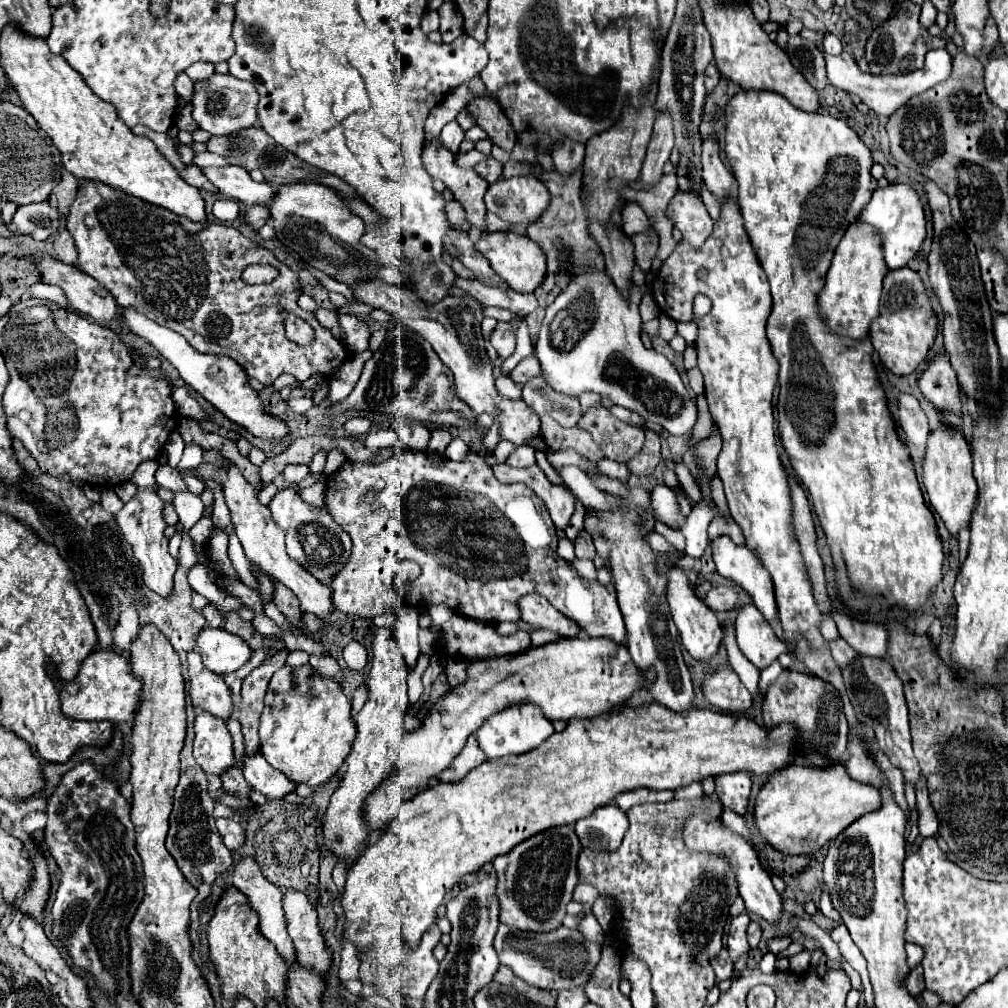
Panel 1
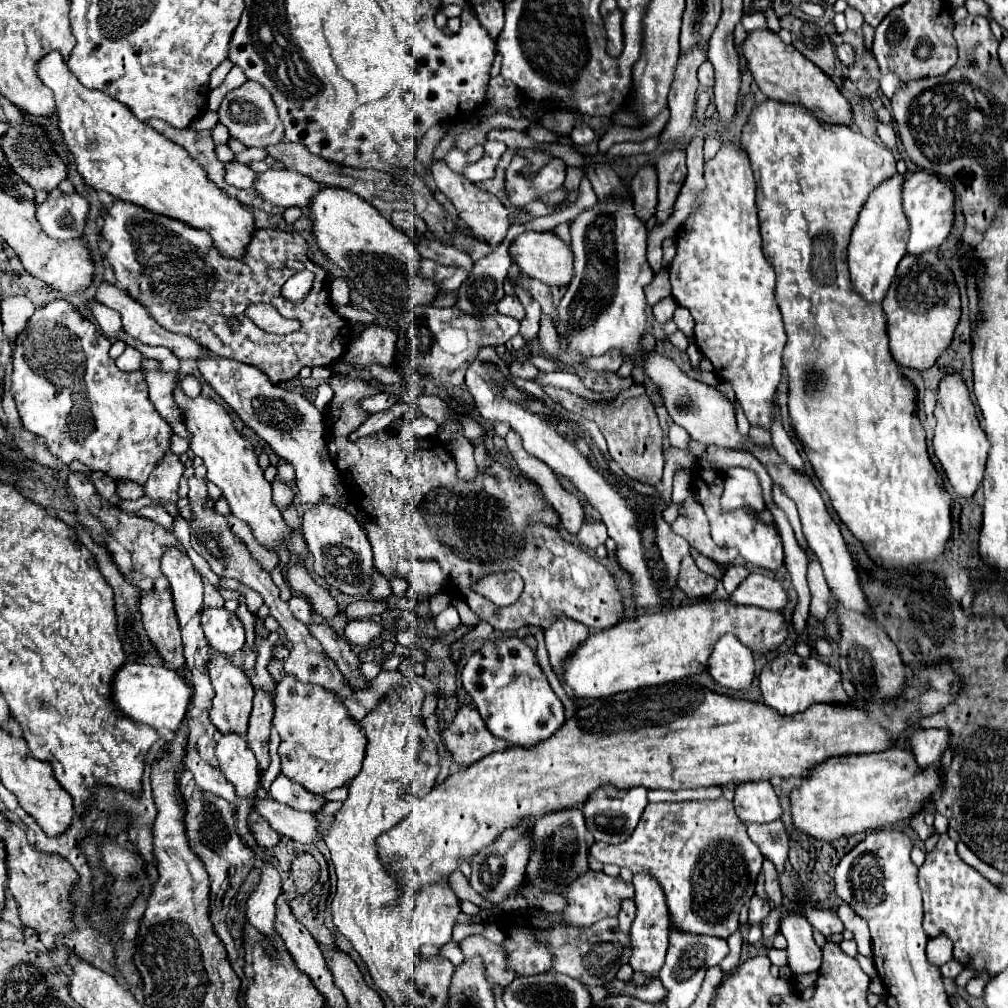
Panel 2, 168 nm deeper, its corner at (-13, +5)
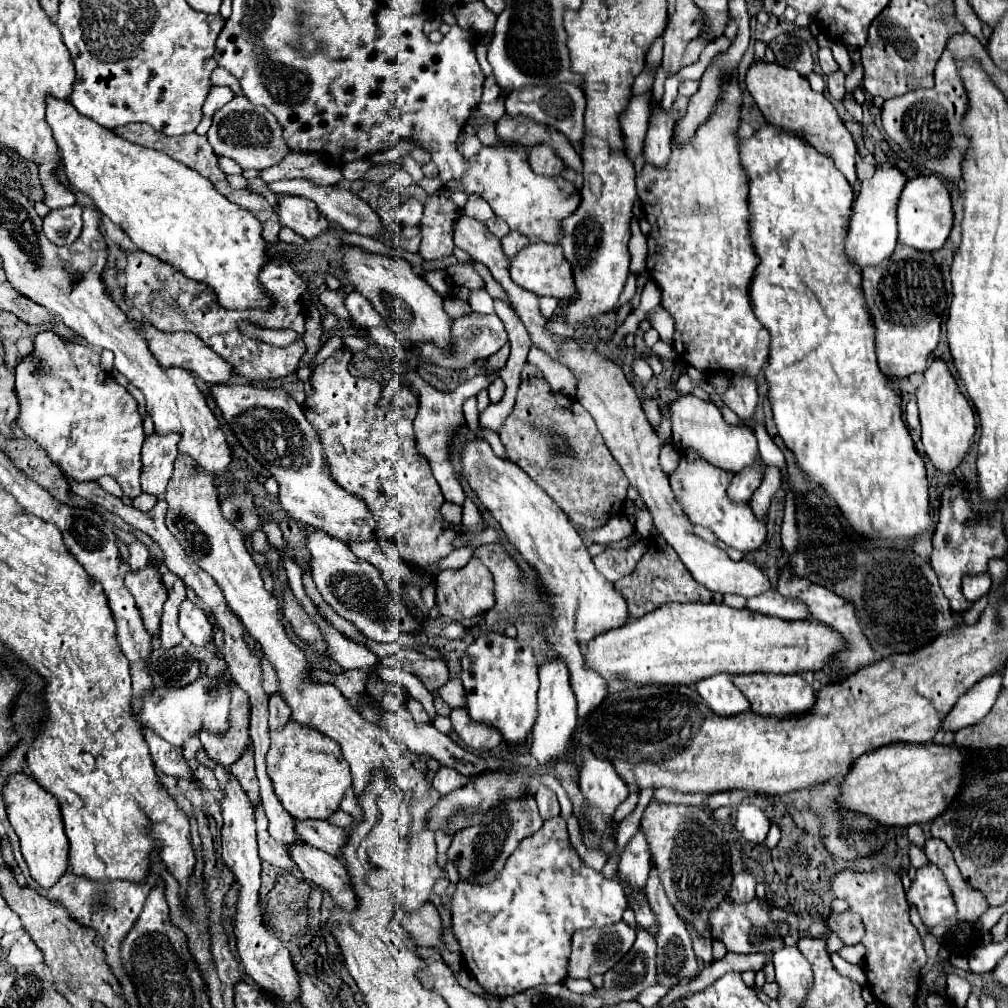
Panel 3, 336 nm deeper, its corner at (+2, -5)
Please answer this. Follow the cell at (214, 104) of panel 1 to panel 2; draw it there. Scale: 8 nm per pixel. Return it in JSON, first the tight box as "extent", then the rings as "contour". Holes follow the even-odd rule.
{"extent":[219,82,285,148],"contour":[[[245,82],[241,88],[229,92],[219,108],[219,122],[227,126],[229,136],[243,142],[247,148],[267,148],[271,144],[279,144],[285,138],[283,122],[279,120],[279,112],[273,104],[271,94],[255,82]]]}

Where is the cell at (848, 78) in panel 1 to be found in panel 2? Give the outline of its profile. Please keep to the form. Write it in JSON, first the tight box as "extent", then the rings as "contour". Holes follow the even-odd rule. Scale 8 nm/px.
{"extent":[881,74,901,96],"contour":[[[887,74],[887,76],[883,76],[881,78],[881,90],[883,90],[883,94],[885,96],[893,96],[893,92],[897,90],[901,86],[901,80],[895,76],[895,74]]]}

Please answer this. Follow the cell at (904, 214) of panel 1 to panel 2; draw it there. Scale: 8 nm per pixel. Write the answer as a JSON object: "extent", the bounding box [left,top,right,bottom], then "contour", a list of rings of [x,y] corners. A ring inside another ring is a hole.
{"extent":[903,172,955,254],"contour":[[[913,172],[903,182],[903,210],[911,222],[911,240],[907,244],[907,250],[911,254],[921,254],[939,248],[941,242],[949,236],[955,222],[955,192],[935,174]]]}

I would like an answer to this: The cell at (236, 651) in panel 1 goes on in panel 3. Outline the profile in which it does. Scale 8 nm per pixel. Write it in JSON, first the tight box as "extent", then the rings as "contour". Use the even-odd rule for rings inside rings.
{"extent":[180,600,212,646],"contour":[[[184,600],[180,606],[180,630],[194,646],[208,646],[212,642],[212,624],[208,614],[194,606],[190,600]]]}

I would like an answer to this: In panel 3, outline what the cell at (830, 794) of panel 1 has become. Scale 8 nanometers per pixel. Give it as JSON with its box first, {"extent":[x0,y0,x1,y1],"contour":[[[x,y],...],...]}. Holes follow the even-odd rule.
{"extent":[836,742,966,826],"contour":[[[934,742],[920,746],[884,746],[872,754],[862,754],[850,772],[838,784],[836,804],[840,810],[856,812],[874,818],[882,826],[912,826],[926,824],[944,812],[944,806],[960,790],[960,766],[966,756],[952,746],[938,746]]]}

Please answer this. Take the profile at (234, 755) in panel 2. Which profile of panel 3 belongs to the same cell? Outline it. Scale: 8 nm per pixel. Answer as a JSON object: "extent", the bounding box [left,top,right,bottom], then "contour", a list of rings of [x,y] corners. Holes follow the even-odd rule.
{"extent":[220,770,298,1004],"contour":[[[226,770],[226,788],[224,798],[220,800],[222,806],[222,858],[226,866],[234,872],[238,884],[240,884],[240,896],[236,904],[236,922],[234,922],[234,936],[236,936],[236,948],[238,956],[242,960],[244,972],[260,986],[264,988],[272,998],[290,1004],[298,998],[298,976],[290,958],[290,952],[286,944],[272,934],[264,920],[260,910],[260,886],[262,886],[262,866],[258,858],[258,846],[256,846],[256,824],[254,824],[254,806],[244,794],[240,782]]]}

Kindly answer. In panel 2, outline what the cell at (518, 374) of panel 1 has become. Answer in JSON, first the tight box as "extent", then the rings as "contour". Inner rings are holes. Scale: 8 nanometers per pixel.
{"extent":[509,364,539,380],"contour":[[[511,364],[509,370],[515,378],[527,378],[527,380],[533,380],[539,374],[539,370],[531,364]]]}

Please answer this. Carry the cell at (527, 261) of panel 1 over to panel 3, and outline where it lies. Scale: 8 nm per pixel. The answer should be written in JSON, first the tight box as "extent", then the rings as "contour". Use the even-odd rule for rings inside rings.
{"extent":[510,244,572,300],"contour":[[[528,244],[514,258],[510,258],[512,280],[534,292],[536,296],[552,296],[558,300],[572,298],[572,268],[564,262],[564,254],[558,244]]]}

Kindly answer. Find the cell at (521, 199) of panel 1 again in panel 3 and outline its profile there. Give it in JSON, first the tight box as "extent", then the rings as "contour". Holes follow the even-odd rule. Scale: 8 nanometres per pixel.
{"extent":[528,146,564,176],"contour":[[[532,146],[528,152],[528,162],[532,170],[542,176],[558,176],[564,170],[564,164],[556,158],[556,154],[552,154],[552,150],[548,150],[548,146]]]}

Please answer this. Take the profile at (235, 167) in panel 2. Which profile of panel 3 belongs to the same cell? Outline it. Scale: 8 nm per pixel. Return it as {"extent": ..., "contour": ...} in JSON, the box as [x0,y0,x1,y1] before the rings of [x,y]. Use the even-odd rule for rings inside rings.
{"extent":[268,180,398,250],"contour":[[[280,180],[280,182],[270,182],[268,188],[276,194],[296,194],[296,196],[304,196],[304,198],[310,198],[320,210],[322,214],[332,222],[332,224],[338,224],[342,226],[344,230],[348,232],[358,232],[362,236],[368,236],[368,238],[376,238],[380,240],[382,244],[390,246],[392,250],[396,250],[398,246],[394,242],[388,240],[388,228],[382,224],[382,220],[378,218],[378,214],[364,202],[360,200],[358,196],[354,196],[350,190],[340,190],[336,186],[314,186],[312,182],[308,180]]]}

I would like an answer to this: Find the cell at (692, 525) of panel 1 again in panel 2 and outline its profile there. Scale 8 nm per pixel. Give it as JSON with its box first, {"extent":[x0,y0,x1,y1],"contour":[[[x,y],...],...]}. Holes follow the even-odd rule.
{"extent":[721,468,763,510],"contour":[[[729,468],[725,472],[725,492],[721,496],[721,506],[725,510],[741,508],[745,504],[751,504],[755,510],[763,510],[763,496],[761,496],[761,484],[753,470],[747,468]]]}

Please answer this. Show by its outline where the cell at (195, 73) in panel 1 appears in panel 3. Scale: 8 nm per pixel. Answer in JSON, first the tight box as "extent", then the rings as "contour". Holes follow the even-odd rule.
{"extent":[210,68,240,94],"contour":[[[216,68],[210,76],[210,82],[218,84],[218,86],[230,86],[234,90],[234,94],[240,94],[240,86],[238,86],[236,78],[232,78],[232,74],[228,74],[228,70],[224,70],[224,68]]]}

